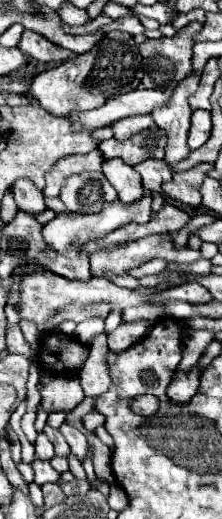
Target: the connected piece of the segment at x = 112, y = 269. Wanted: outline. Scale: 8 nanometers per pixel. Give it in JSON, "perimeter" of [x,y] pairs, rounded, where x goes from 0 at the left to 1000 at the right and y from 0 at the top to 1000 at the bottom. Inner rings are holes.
{"perimeter":[[[716,455],[626,459],[572,478],[518,478],[518,486],[419,486],[410,489],[410,528],[482,532],[482,528],[572,528],[590,516],[653,509],[689,497],[734,497],[752,505],[887,505],[905,501],[905,486],[824,478],[788,482],[752,462],[716,462]]]}

